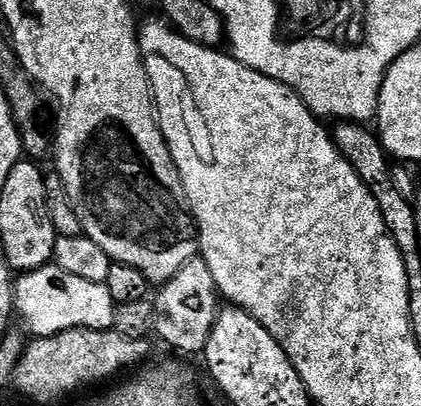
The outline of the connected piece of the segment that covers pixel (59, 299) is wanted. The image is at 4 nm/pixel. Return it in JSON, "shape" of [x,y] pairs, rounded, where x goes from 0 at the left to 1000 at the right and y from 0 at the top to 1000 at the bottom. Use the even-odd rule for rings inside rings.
{"shape":[[[112,653],[83,667],[59,670],[38,697],[40,783],[74,818],[74,828],[102,835],[162,810],[207,805],[230,815],[257,815],[271,800],[273,749],[266,722],[257,722],[249,697],[200,692],[200,682],[178,682],[152,672],[135,653]]]}

